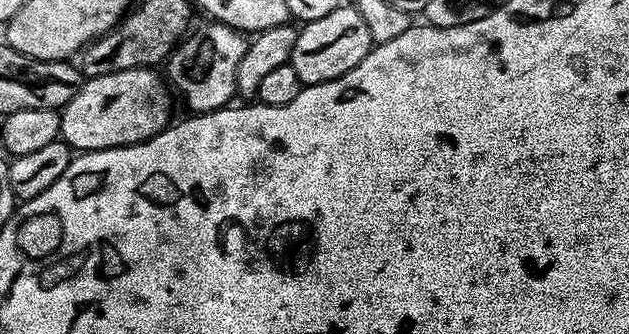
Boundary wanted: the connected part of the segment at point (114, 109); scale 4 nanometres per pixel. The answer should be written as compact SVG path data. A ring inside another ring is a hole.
M136 67L135 69L107 73L94 79L86 78L75 93L75 97L71 97L69 104L60 108L60 138L68 143L74 152L84 153L102 151L108 147L125 147L129 143L141 143L153 135L158 135L171 123L171 118L169 119L171 91L166 80L160 74L157 76L155 72L156 70L148 67Z

